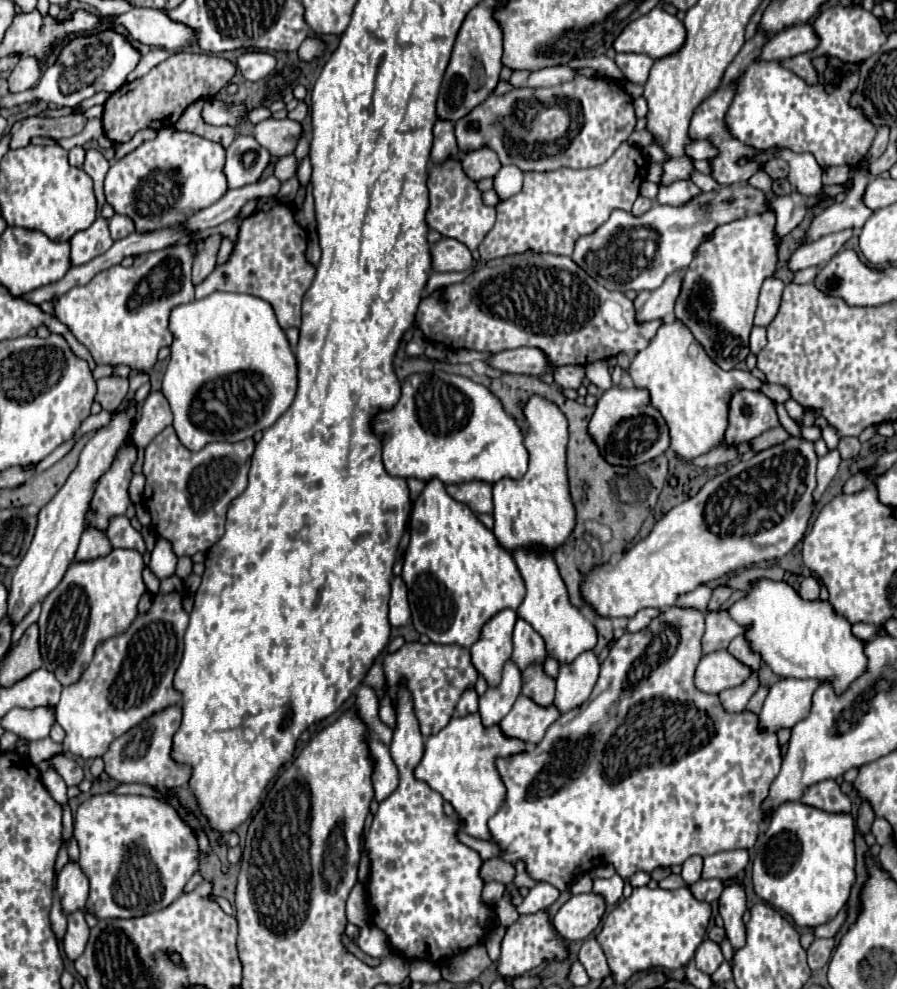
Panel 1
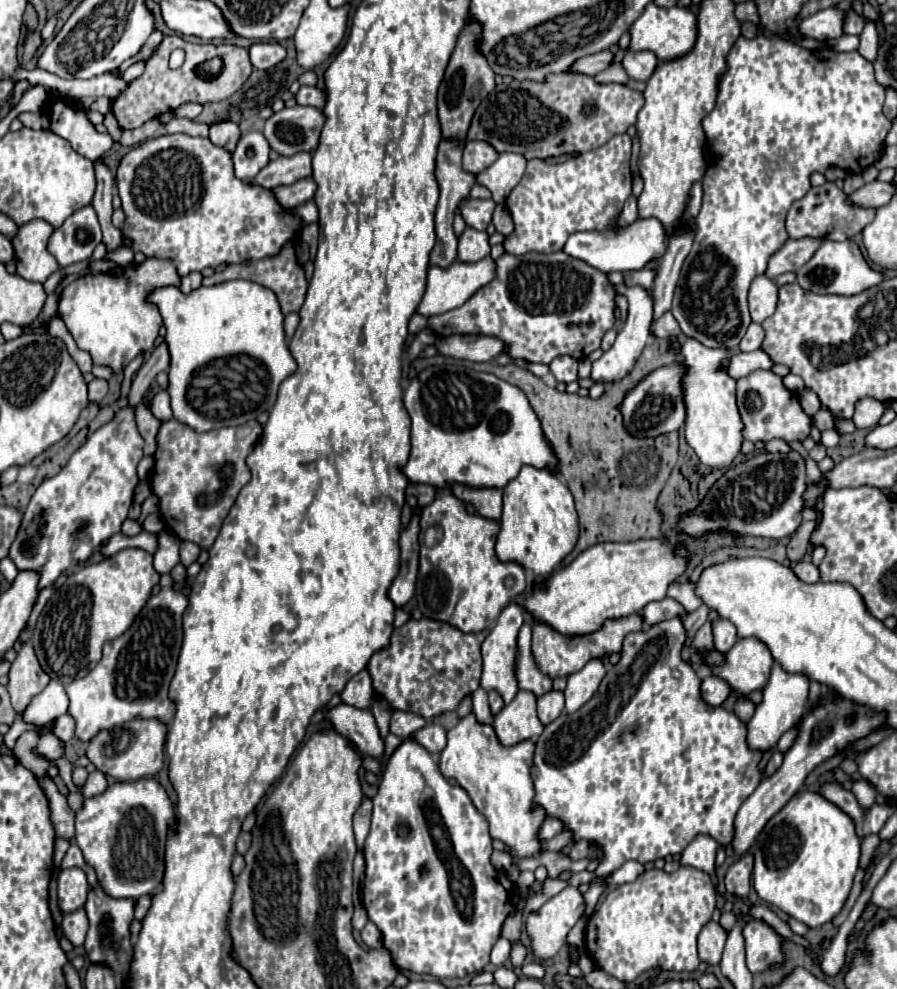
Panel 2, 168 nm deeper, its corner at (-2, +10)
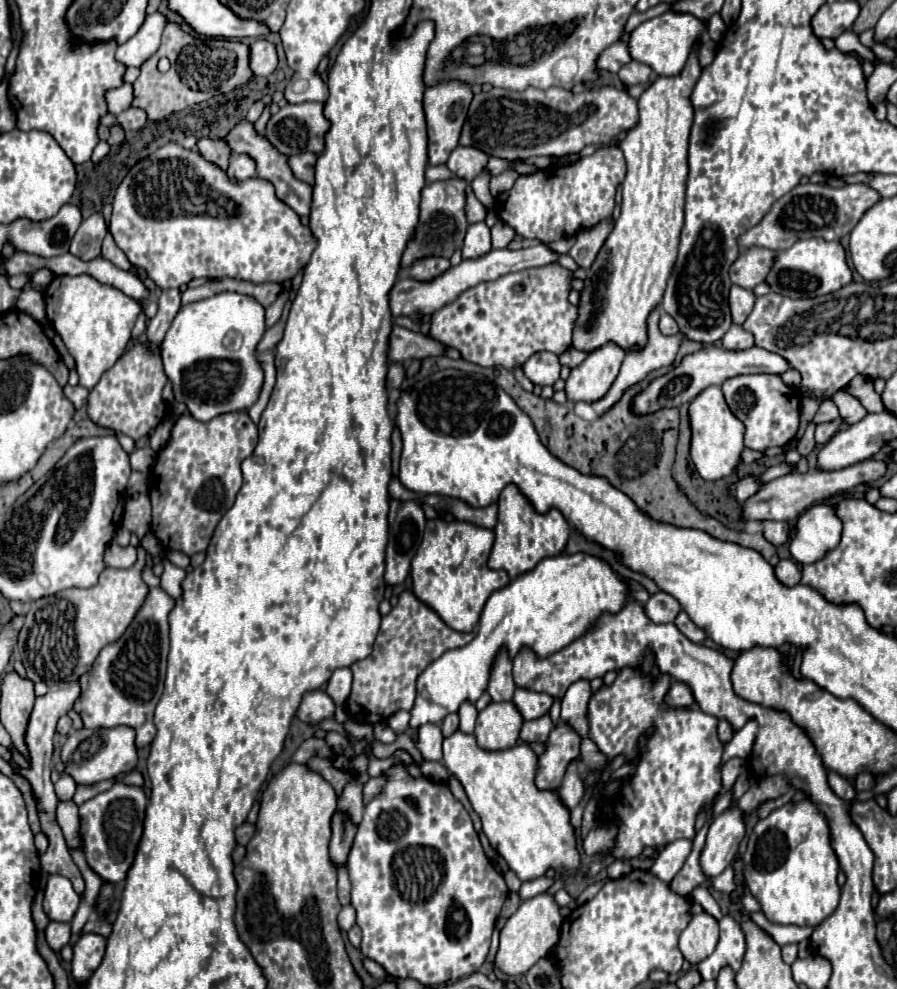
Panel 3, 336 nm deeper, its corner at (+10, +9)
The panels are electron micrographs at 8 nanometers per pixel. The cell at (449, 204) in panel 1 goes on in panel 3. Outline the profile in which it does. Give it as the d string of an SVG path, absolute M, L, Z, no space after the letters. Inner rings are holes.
M470 190L470 194L468 194L468 202L466 202L466 216L468 216L468 222L470 222L470 224L482 222L482 220L486 218L486 208L484 208L484 204L472 194L472 190Z

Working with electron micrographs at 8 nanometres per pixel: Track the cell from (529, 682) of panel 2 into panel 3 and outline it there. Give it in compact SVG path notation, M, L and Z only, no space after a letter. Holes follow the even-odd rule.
M516 688L512 702L514 702L514 706L518 708L518 712L522 714L524 720L536 720L536 718L550 714L554 698L550 694L536 694L536 692L530 692L530 690Z

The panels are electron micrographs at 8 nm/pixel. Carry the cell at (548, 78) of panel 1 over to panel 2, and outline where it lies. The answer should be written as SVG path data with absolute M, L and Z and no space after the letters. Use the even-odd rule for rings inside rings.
M600 51L600 53L592 53L592 55L586 55L586 57L580 57L576 59L572 65L570 65L570 73L584 73L584 75L596 75L600 71L604 71L612 61L612 53L610 51Z

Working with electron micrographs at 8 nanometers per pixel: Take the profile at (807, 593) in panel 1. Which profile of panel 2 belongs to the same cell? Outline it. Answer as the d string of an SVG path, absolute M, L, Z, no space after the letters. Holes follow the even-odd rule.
M800 561L800 563L796 563L796 565L794 565L794 573L796 573L796 577L798 577L800 581L804 581L804 583L816 583L816 581L820 581L820 571L818 571L818 567L816 567L814 563L810 563L810 561Z

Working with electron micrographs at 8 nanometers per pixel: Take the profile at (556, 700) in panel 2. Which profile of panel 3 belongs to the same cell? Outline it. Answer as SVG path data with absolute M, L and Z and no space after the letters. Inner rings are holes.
M544 716L544 718L532 720L532 722L524 722L524 726L520 730L520 738L528 744L546 742L550 730L552 730L552 720L550 720L550 716Z

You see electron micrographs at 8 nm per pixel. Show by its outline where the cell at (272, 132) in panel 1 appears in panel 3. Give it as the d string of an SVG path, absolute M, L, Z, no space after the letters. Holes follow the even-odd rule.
M302 102L302 104L288 104L280 108L280 112L268 120L264 136L286 156L302 154L302 152L320 154L324 150L324 136L328 128L330 128L330 122L324 116L324 104L322 102Z

